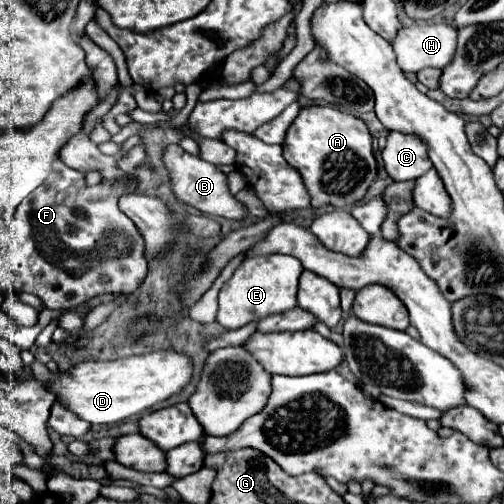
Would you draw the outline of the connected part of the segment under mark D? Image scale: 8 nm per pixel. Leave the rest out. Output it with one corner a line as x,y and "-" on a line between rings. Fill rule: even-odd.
161,349
117,361
79,363
69,373
61,373
61,377
49,385
49,391
81,419
97,425
111,425
181,393
183,387
189,385
191,377
193,359
187,353

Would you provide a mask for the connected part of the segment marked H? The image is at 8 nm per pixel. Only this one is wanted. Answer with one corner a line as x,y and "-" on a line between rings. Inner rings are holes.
447,23
403,27
393,49
405,73
419,73
427,67
443,69
455,57
457,29

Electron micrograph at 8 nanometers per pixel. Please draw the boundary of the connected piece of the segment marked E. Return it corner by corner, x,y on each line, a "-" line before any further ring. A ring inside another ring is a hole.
253,255
247,257
231,275
229,281
223,283
219,291
219,311
217,311
217,321
223,325
227,331
239,329
247,325
249,321
259,321
261,317
267,317
271,313
283,313
287,309
293,309
297,305
297,279
301,275
301,263
295,257
289,255

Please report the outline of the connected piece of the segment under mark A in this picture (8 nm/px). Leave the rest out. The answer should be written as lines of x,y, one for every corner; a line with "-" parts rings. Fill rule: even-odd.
309,105
299,111
287,129
283,157
301,173
313,207
351,207
363,199
377,175
377,161
371,151
371,135
367,125
349,113
323,105

